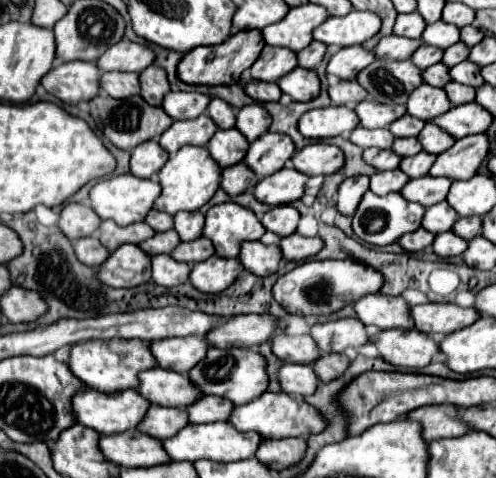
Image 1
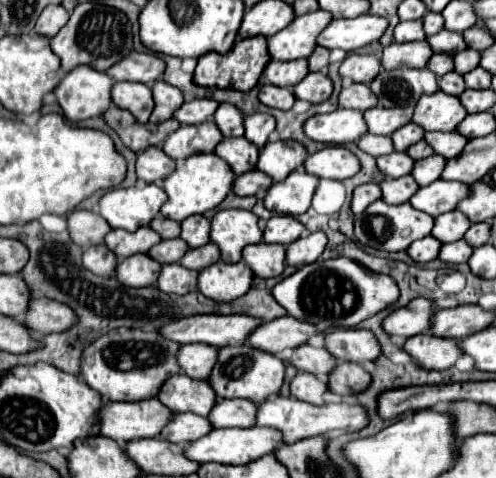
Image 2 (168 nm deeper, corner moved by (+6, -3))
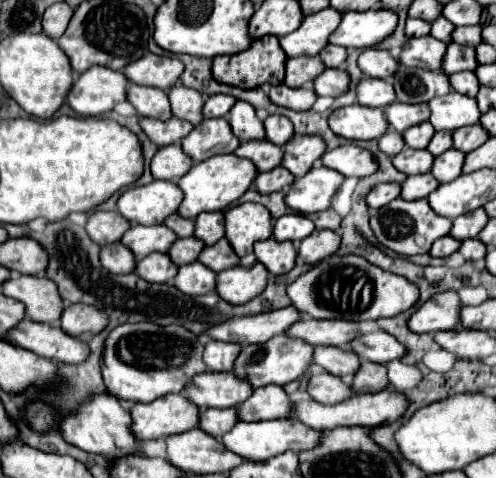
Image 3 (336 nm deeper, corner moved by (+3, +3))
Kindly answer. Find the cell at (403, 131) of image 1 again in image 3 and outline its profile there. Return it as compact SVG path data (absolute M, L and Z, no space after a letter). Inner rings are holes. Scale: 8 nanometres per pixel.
M424 122L424 124L416 124L412 128L408 128L404 132L404 142L408 148L426 148L428 142L432 140L434 136L434 128L430 122Z

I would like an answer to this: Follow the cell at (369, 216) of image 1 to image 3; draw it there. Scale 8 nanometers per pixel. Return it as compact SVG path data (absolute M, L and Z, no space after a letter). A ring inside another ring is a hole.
M396 198L396 200L392 200L392 204L372 212L370 226L372 226L376 238L382 246L386 246L386 248L390 248L390 250L394 250L396 254L402 254L402 256L416 256L416 254L428 254L434 240L438 240L442 236L448 236L450 228L452 228L452 220L438 216L430 208L426 198L414 200L414 202Z

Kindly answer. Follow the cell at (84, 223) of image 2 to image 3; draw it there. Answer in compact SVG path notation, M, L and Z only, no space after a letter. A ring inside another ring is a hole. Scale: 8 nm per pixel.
M92 212L86 224L88 236L100 246L120 242L128 228L130 222L120 212Z

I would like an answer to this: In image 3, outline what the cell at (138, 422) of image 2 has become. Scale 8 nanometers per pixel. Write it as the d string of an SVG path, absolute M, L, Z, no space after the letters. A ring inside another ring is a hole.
M168 394L148 404L134 404L132 408L132 432L140 440L158 440L172 434L182 434L198 426L198 406L190 400L184 400L184 394Z

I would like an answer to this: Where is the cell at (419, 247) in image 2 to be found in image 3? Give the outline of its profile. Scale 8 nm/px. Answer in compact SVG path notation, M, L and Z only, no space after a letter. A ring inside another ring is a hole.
M444 236L444 238L440 238L440 240L436 240L432 244L430 256L450 256L450 254L454 254L460 248L460 244L462 242L456 240L456 238L452 238L452 236Z

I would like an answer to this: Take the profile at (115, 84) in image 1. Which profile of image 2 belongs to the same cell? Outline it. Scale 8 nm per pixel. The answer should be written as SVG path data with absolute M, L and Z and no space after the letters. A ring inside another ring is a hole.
M115 82L111 88L111 100L119 108L129 110L141 124L147 122L153 110L151 88L147 84L137 82Z

